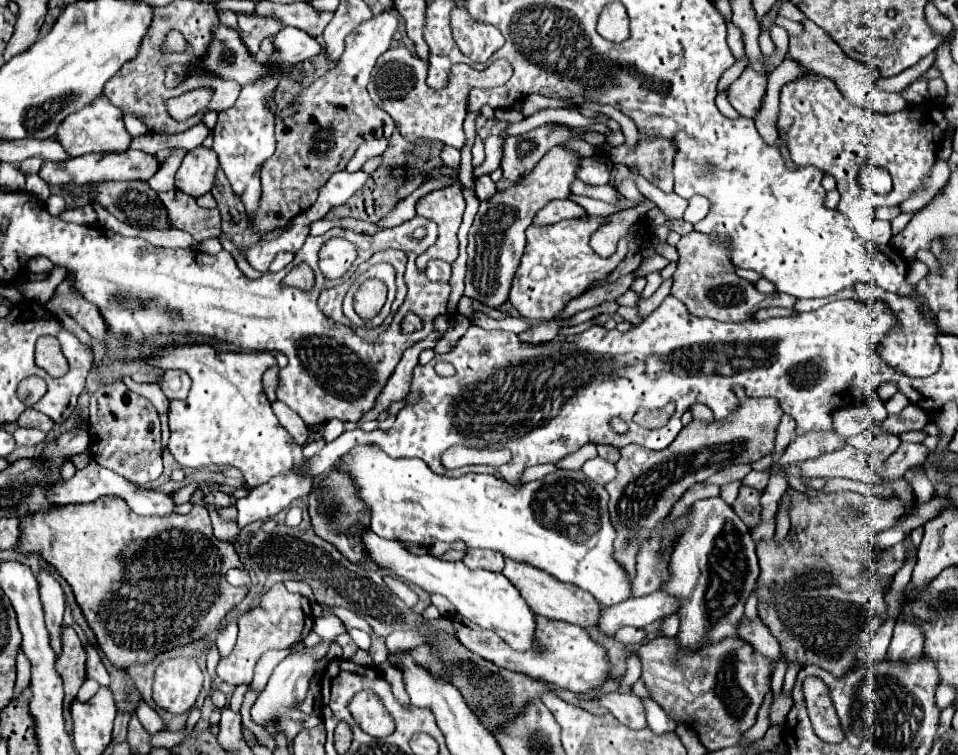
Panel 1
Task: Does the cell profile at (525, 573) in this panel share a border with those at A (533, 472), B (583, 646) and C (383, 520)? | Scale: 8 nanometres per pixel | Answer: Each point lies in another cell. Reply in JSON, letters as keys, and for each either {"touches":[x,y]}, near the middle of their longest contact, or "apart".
{"A":"apart","B":{"touches":[559,620]},"C":{"touches":[556,577]}}

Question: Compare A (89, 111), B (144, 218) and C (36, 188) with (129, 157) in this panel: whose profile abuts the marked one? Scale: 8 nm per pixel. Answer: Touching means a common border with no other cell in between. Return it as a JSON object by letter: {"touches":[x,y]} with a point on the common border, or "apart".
{"A":{"touches":[100,152]},"B":{"touches":[120,181]},"C":{"touches":[44,180]}}

